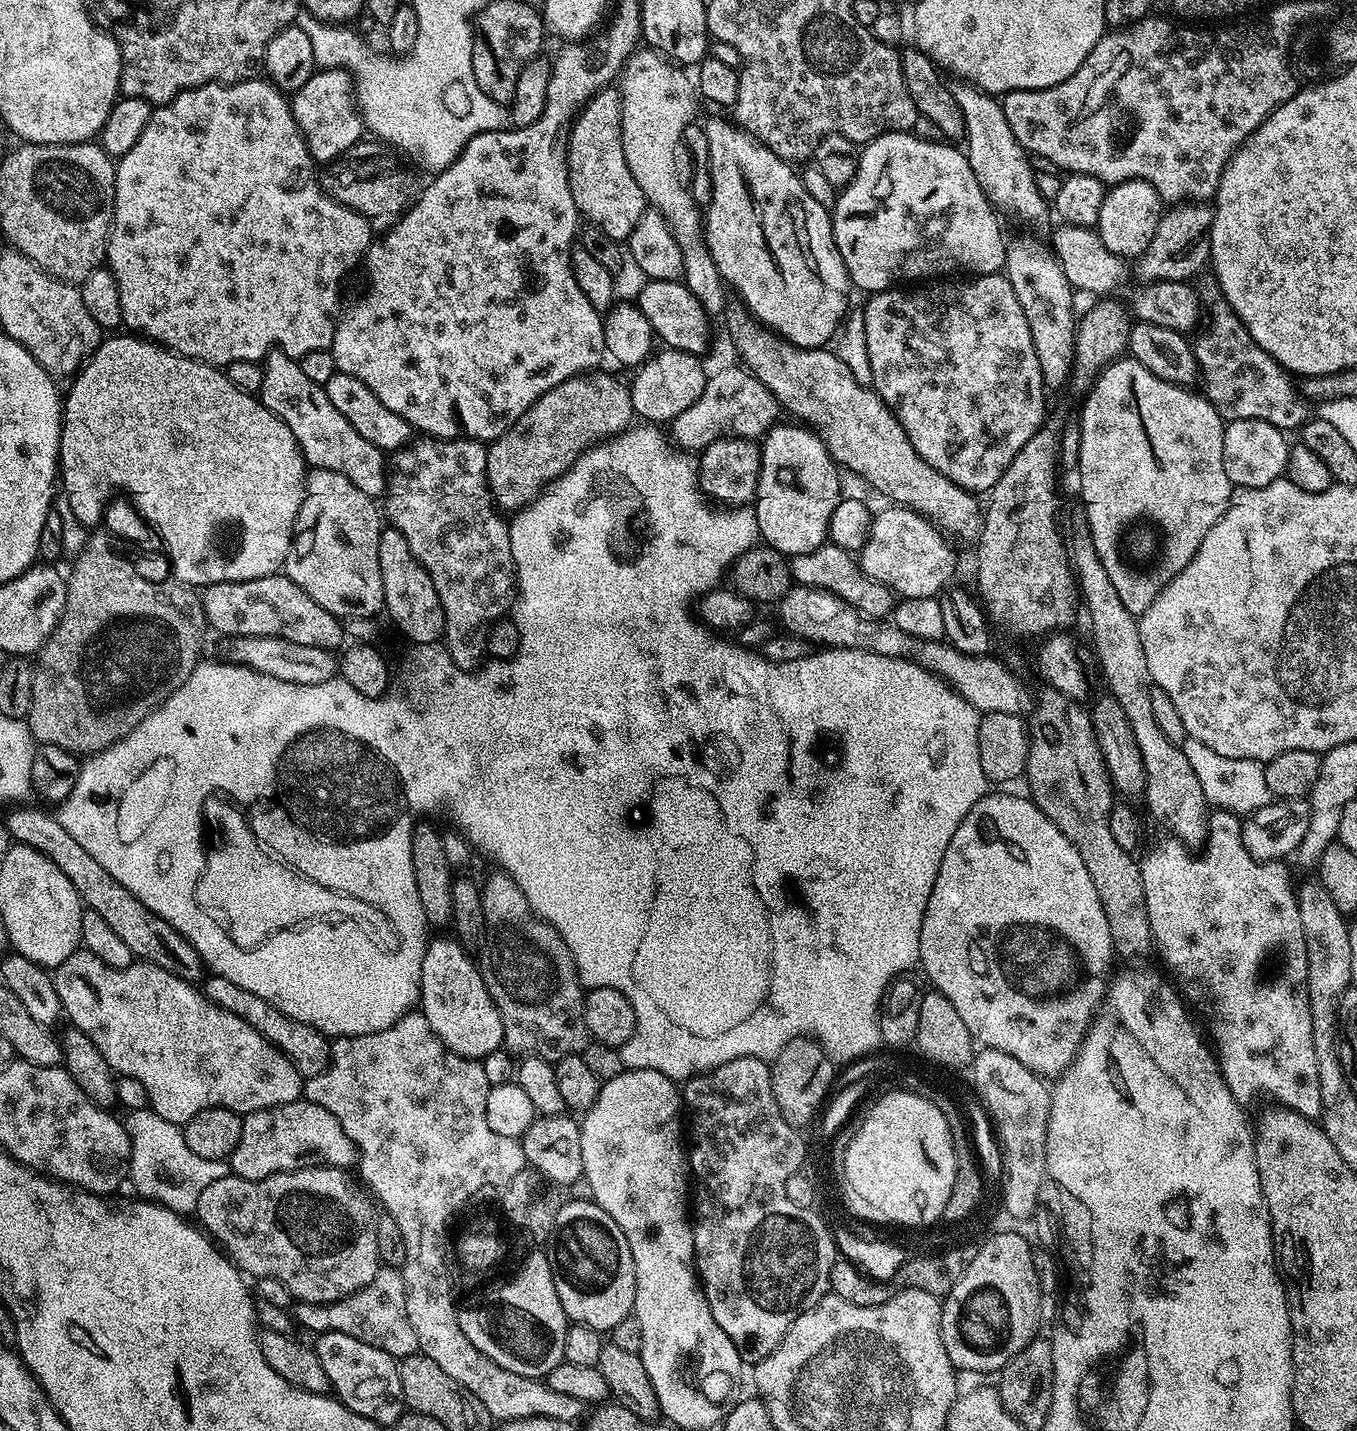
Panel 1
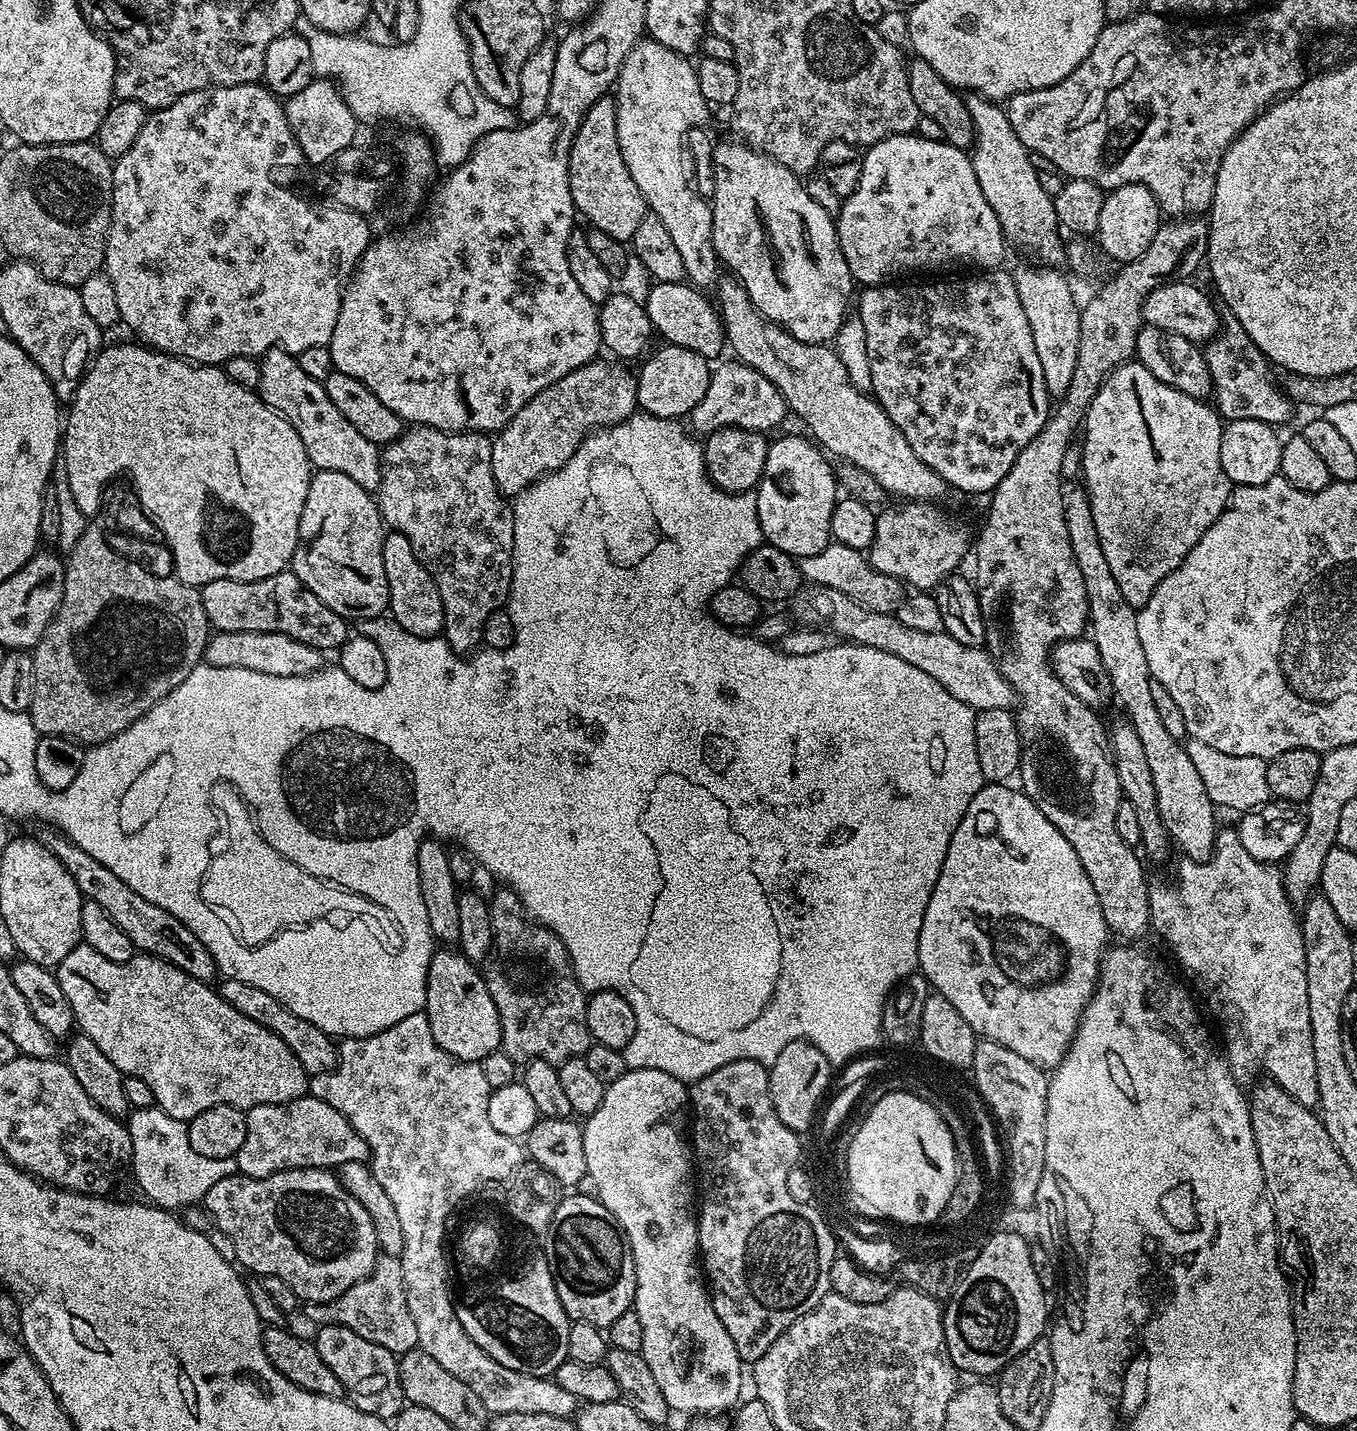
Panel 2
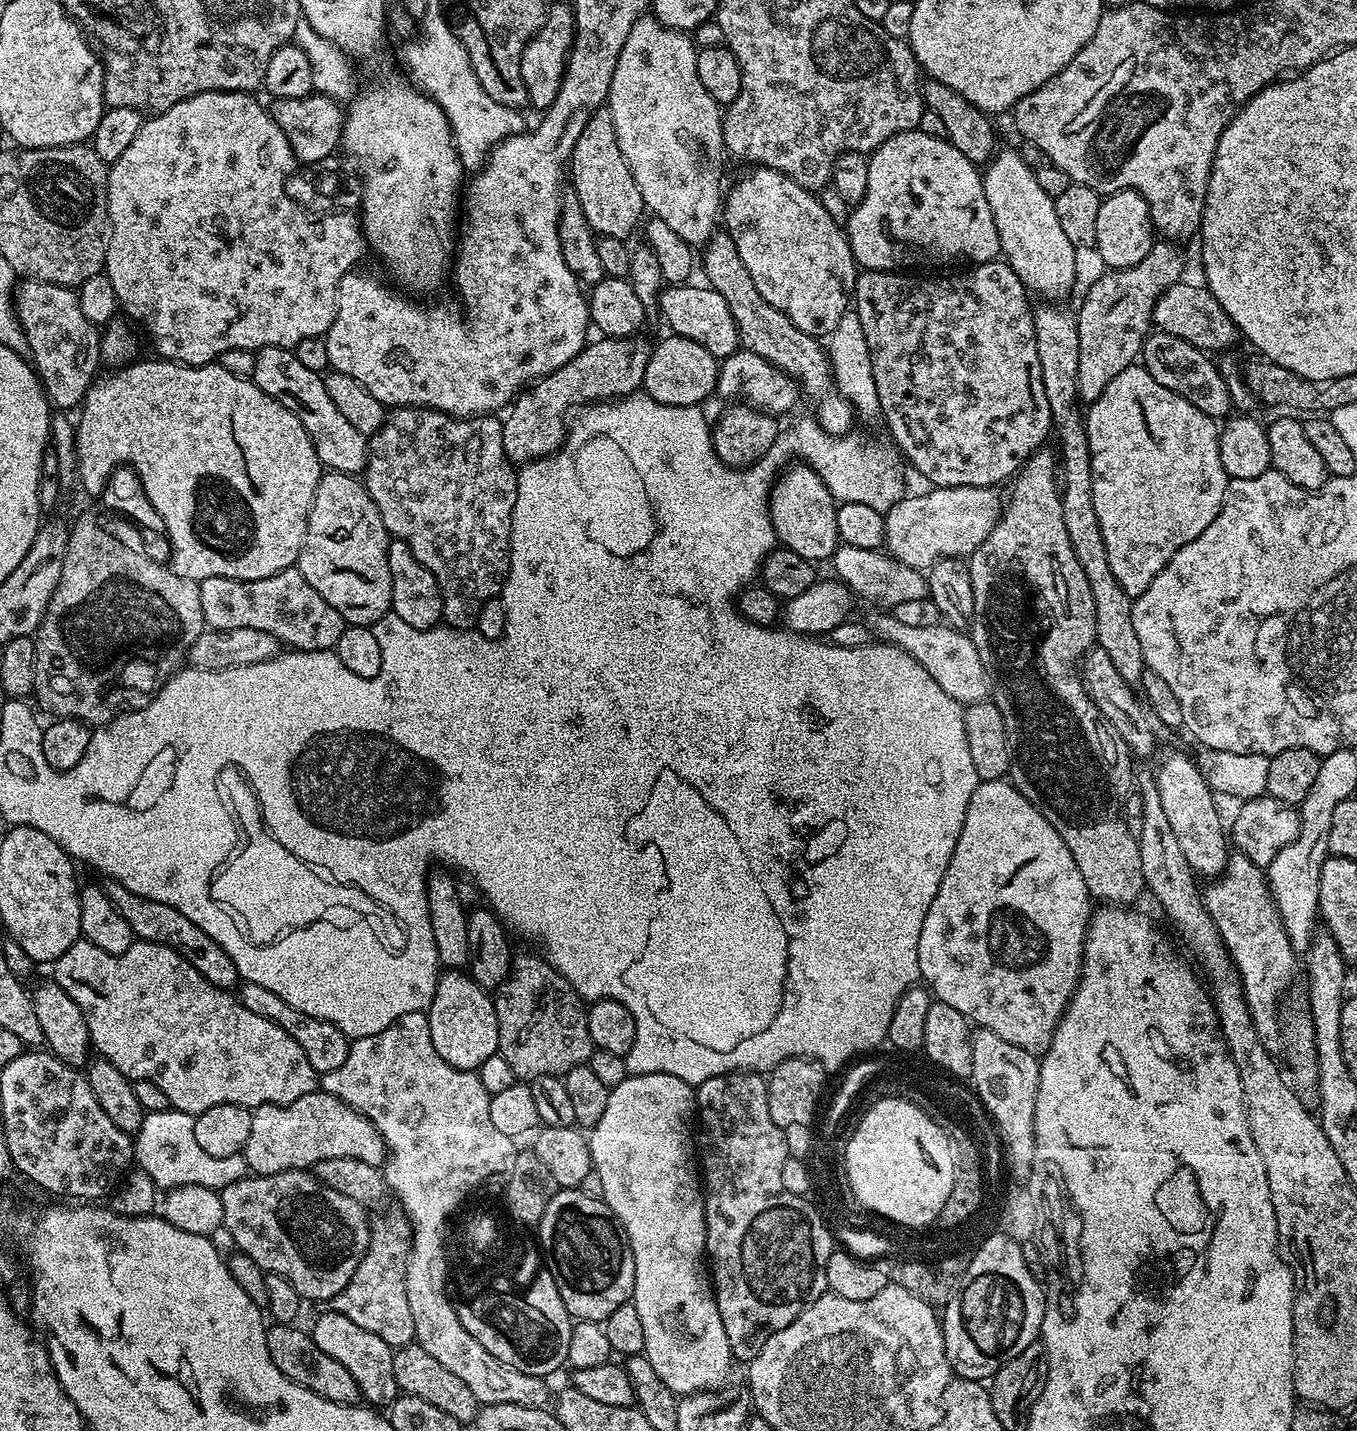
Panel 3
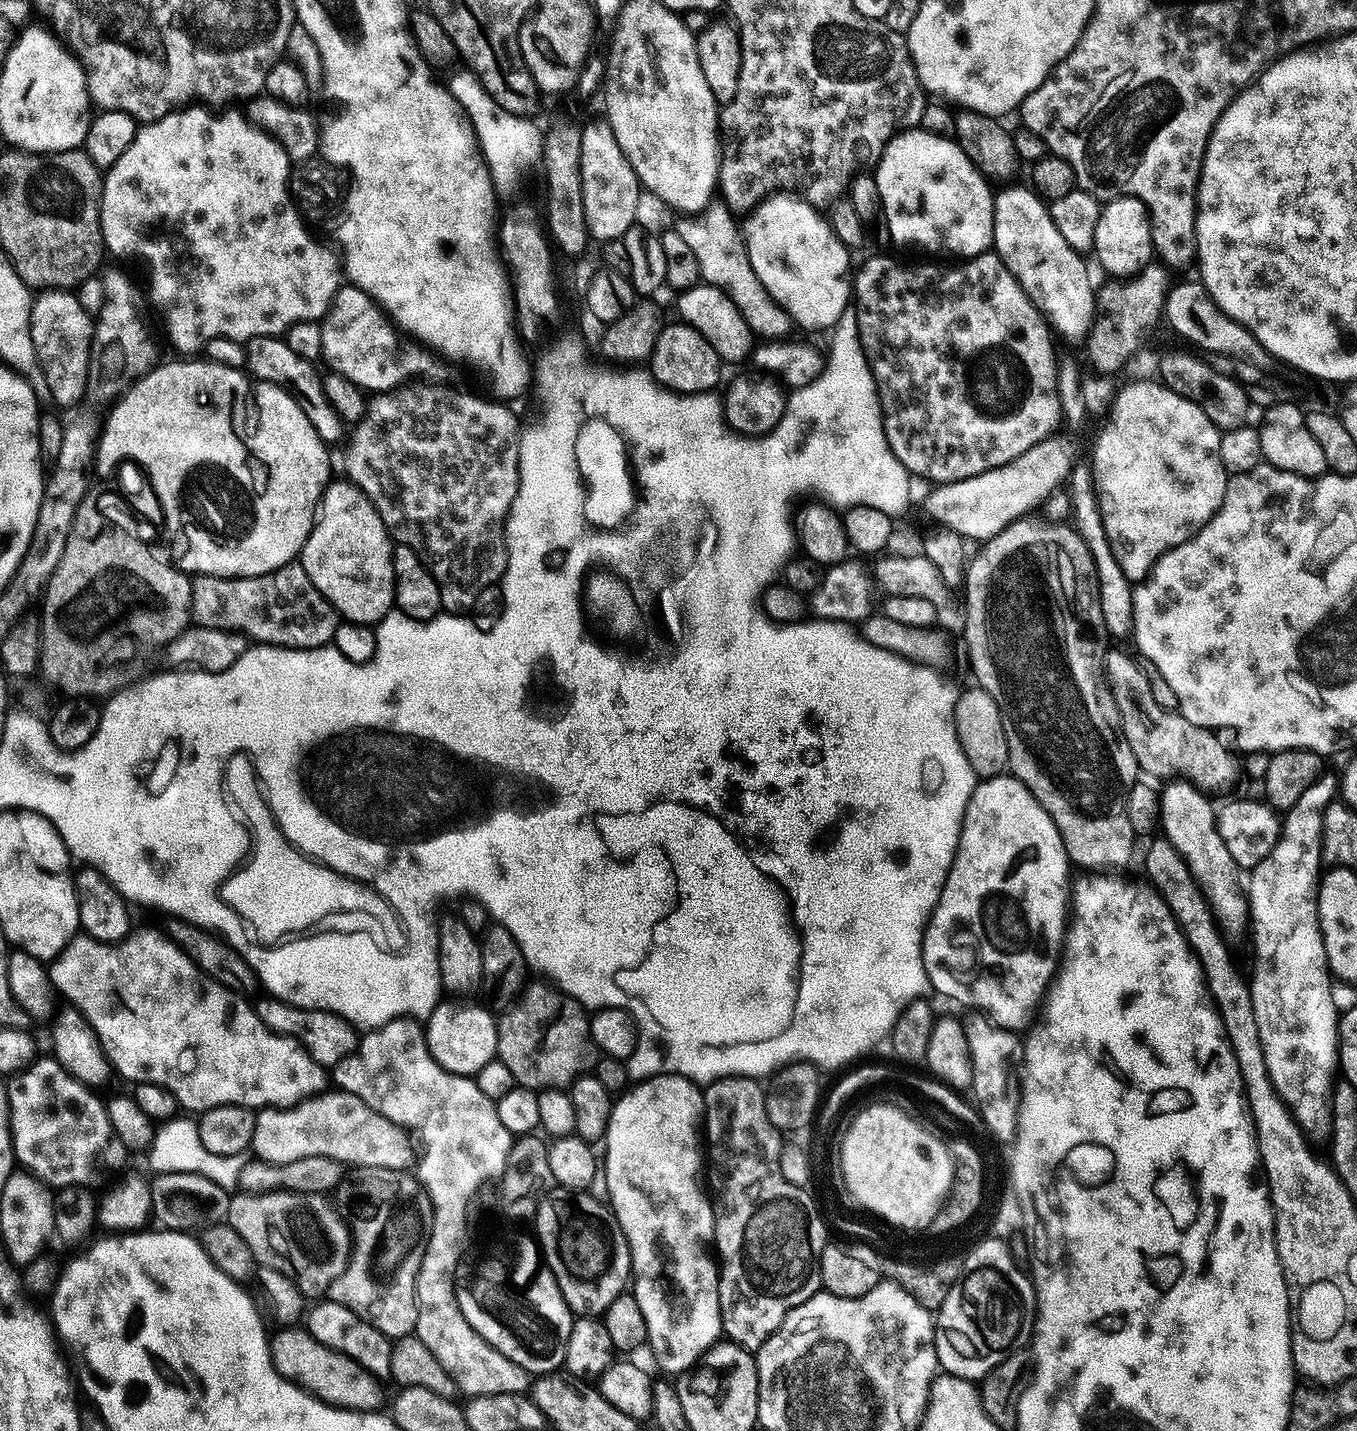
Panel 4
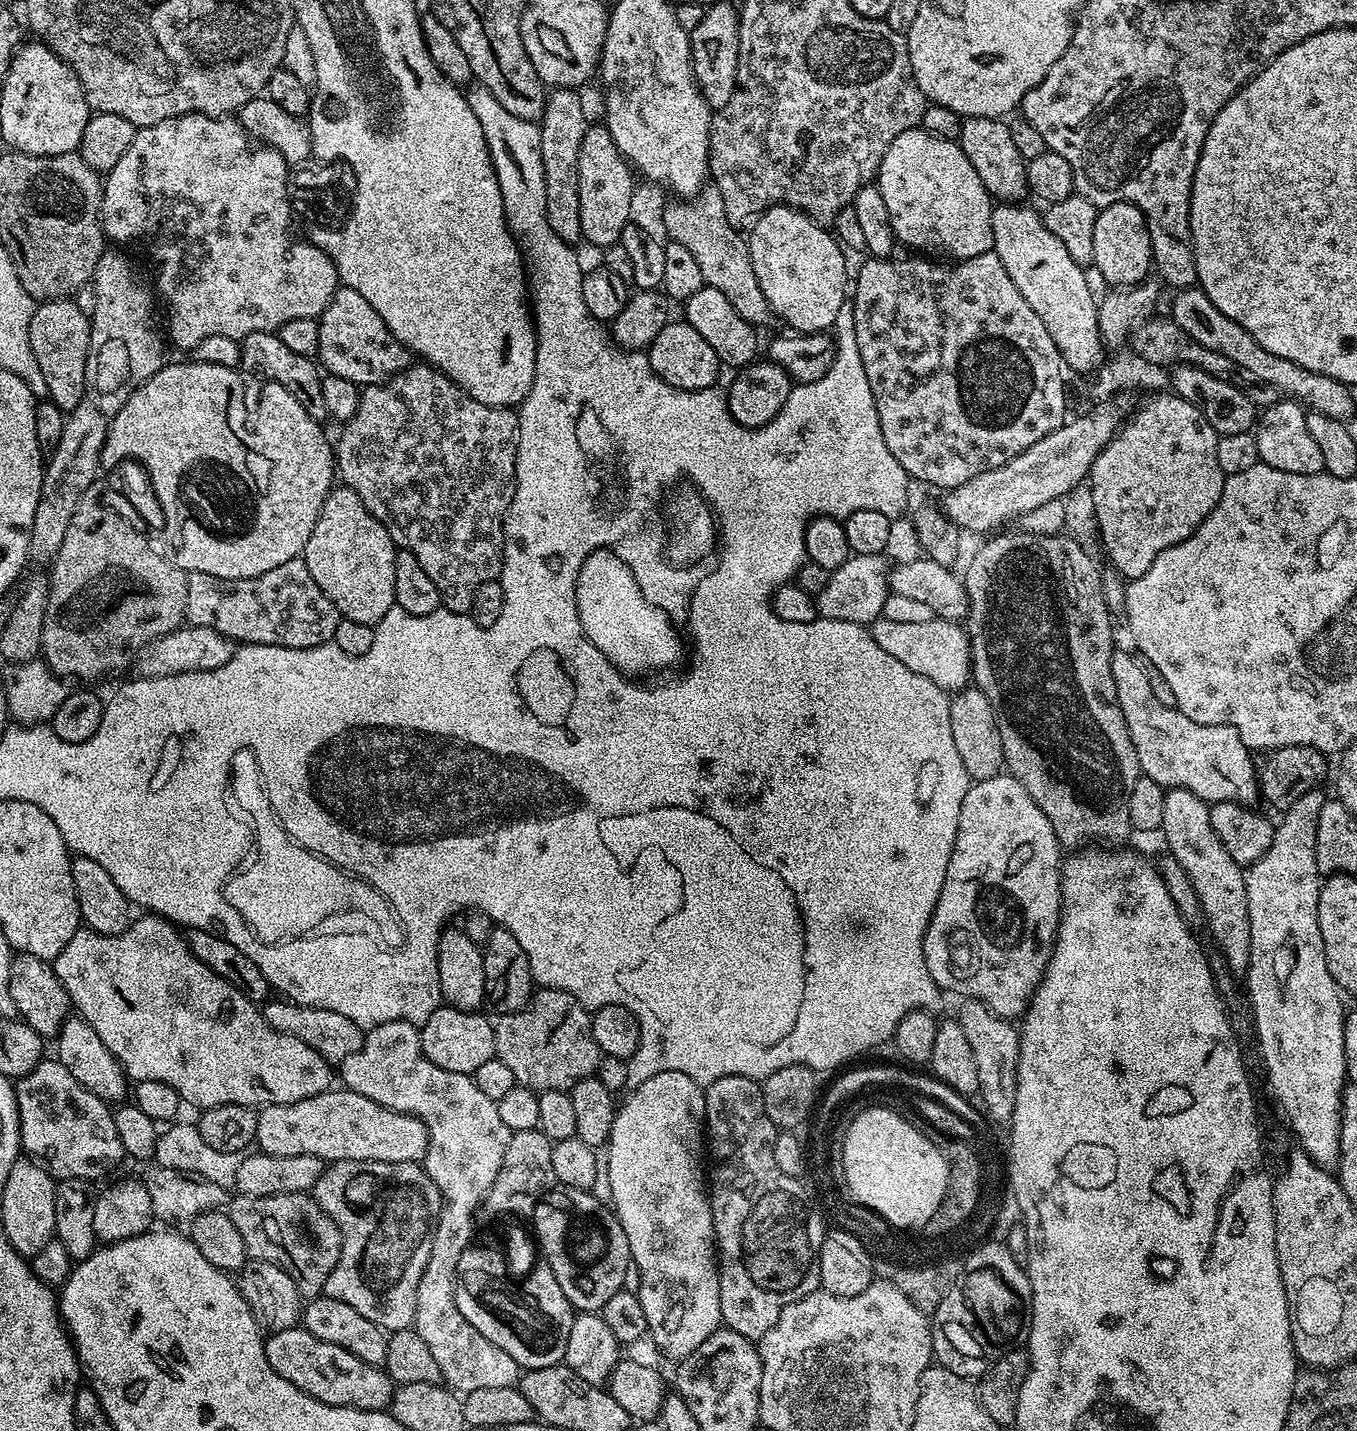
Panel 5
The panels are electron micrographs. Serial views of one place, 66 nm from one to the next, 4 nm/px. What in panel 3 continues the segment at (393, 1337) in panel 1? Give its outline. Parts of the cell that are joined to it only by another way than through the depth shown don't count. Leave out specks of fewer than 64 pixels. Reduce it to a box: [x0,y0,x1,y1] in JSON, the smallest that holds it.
[330,1206,416,1350]

